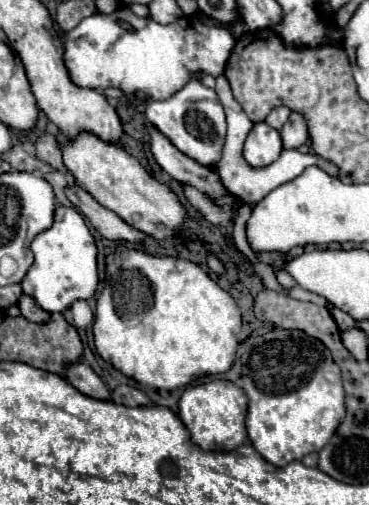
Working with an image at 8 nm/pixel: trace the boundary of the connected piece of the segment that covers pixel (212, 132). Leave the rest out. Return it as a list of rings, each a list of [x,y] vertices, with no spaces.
[[[191,81],[191,85],[185,85],[179,93],[175,93],[175,97],[167,101],[147,99],[145,105],[145,119],[159,129],[181,153],[205,167],[215,167],[219,163],[225,145],[225,113],[213,89],[207,89],[201,81]]]

